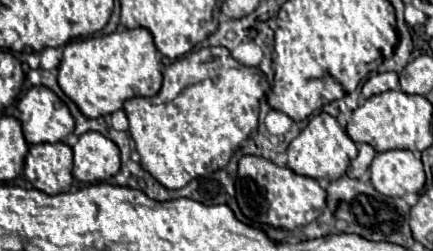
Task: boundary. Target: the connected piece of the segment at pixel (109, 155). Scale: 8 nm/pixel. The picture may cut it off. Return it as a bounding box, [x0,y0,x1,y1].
[72,131,120,183]

